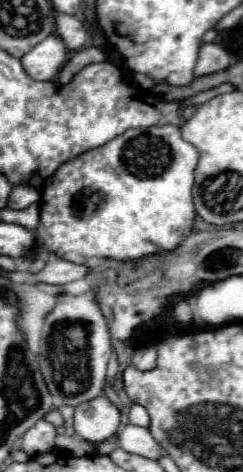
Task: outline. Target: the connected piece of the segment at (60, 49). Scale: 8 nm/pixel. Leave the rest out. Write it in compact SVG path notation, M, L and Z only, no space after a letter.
M50 35L30 53L26 53L20 61L26 73L30 73L30 77L34 77L36 81L52 81L58 77L60 69L68 61L68 49L62 37Z

